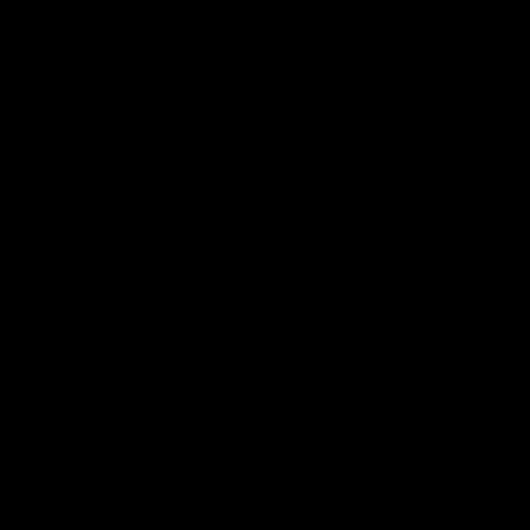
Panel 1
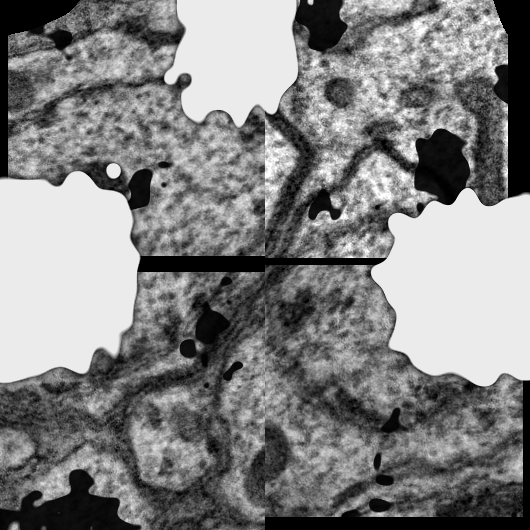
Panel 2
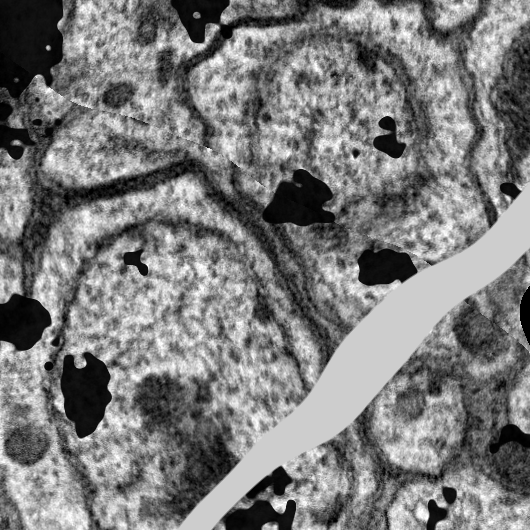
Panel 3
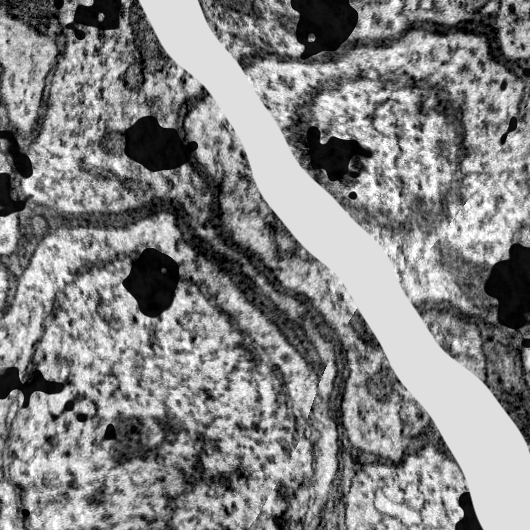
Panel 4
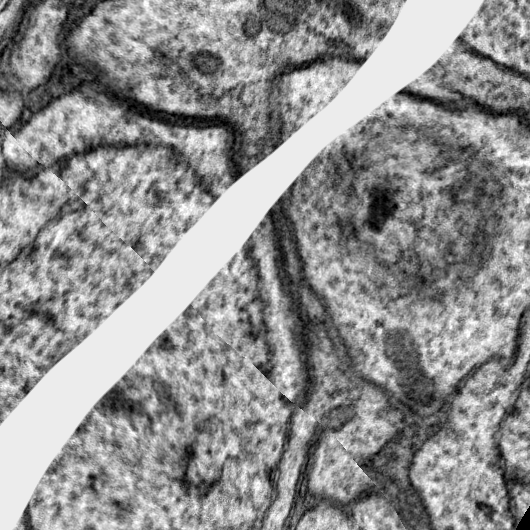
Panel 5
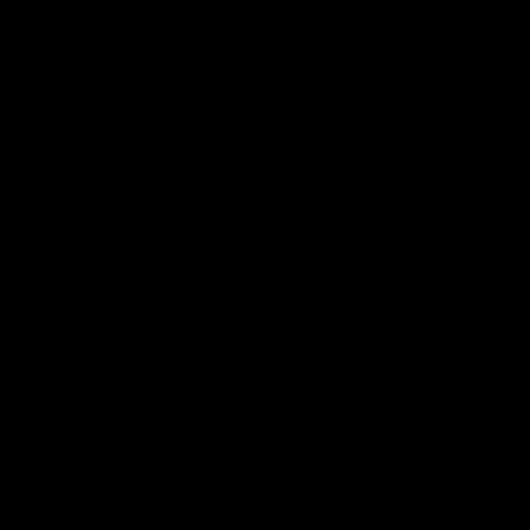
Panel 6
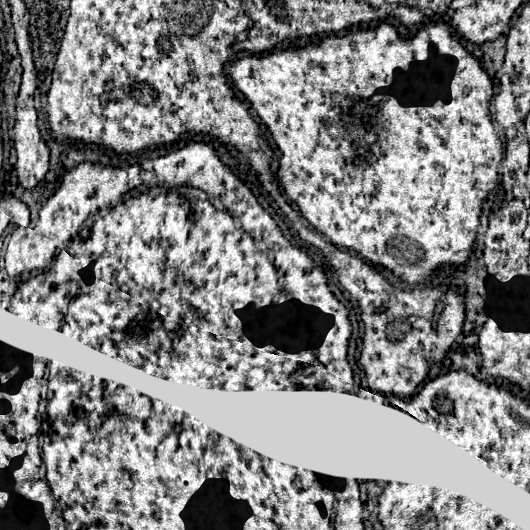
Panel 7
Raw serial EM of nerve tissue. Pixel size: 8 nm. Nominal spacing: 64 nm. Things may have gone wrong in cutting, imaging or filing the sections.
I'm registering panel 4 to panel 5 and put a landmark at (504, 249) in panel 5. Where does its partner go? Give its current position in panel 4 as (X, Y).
(467, 146)

